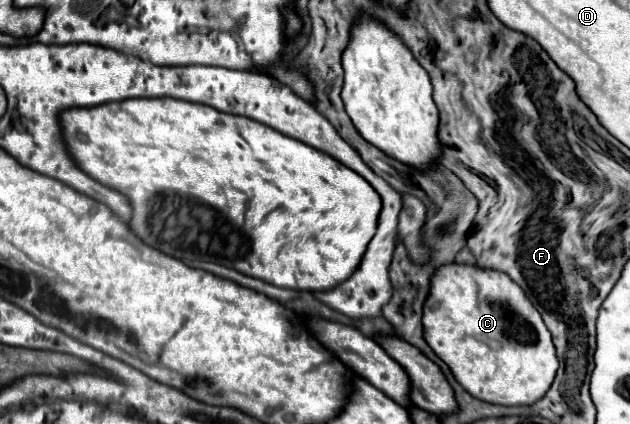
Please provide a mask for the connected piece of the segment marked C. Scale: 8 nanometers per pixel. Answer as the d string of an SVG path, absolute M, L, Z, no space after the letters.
M458 262L440 266L432 274L432 288L422 312L422 326L428 346L444 360L444 364L448 364L458 384L478 400L502 406L534 404L548 392L556 376L558 358L552 336L528 296L504 272Z

